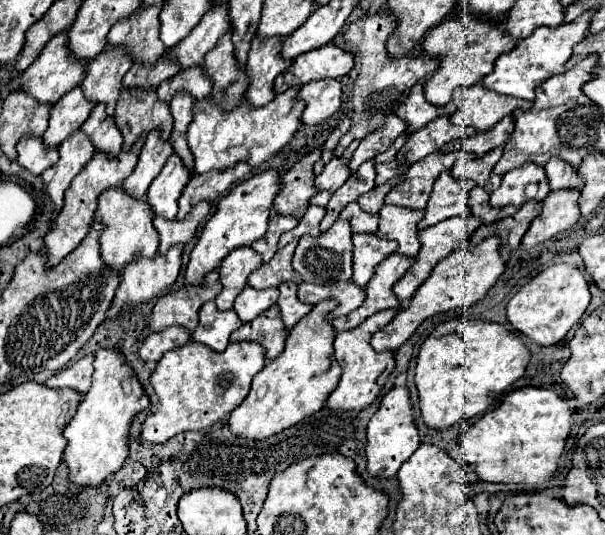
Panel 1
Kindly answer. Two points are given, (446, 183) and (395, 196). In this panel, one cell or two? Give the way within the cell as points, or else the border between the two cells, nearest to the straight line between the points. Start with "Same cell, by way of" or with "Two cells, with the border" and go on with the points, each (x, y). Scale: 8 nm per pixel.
Two cells, with the border (424, 210), (427, 207), (431, 192), (433, 191), (435, 180), (437, 180), (437, 178), (441, 175), (441, 172), (444, 172), (445, 170), (452, 171)

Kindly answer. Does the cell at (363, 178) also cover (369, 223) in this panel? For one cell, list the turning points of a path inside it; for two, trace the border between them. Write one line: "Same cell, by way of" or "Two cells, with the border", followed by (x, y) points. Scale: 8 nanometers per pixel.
Two cells, with the border (340, 217), (343, 208), (346, 208), (347, 204), (357, 201)

